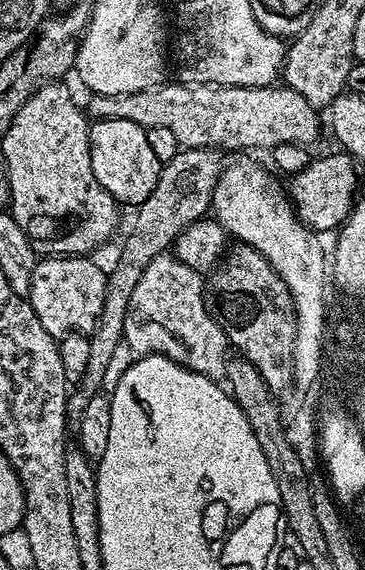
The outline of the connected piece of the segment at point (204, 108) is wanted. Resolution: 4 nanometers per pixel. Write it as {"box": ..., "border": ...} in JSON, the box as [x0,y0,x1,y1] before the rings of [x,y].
{"box":[88,83,319,151],"border":[[[163,83],[152,89],[128,95],[94,95],[89,99],[88,113],[94,119],[128,119],[147,127],[168,127],[176,135],[179,146],[187,149],[220,148],[224,151],[263,149],[269,151],[281,143],[312,145],[318,135],[319,112],[306,99],[287,85],[248,88],[244,85],[216,85],[213,83]]]}

